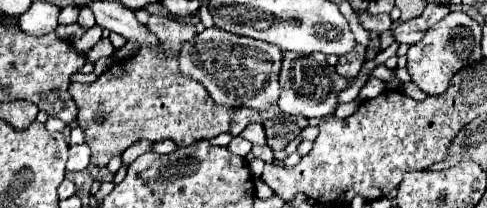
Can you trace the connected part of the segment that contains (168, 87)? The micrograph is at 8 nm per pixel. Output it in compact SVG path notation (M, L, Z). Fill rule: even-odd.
M150 16L146 28L158 38L160 48L140 48L138 54L130 56L130 60L120 60L112 64L94 84L74 82L70 86L70 94L78 106L78 124L86 132L86 144L92 148L94 166L106 166L112 156L122 154L138 140L148 140L152 144L160 140L174 140L178 146L190 146L192 142L210 140L230 130L232 114L236 108L216 104L200 82L182 76L178 70L178 52L186 40L192 40L196 36L196 28L192 24L180 24L164 16Z

